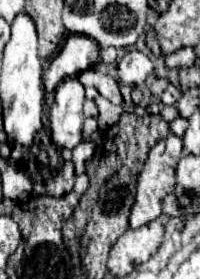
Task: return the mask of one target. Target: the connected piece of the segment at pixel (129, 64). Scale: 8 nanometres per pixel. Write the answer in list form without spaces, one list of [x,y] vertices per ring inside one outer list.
[[[130,49],[118,63],[118,83],[142,85],[152,71],[154,63],[150,61],[150,57],[138,49]]]

